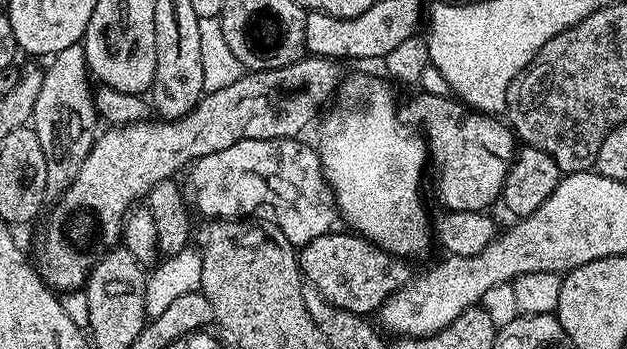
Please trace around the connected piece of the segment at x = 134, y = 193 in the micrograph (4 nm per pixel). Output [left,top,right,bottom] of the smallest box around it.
[35,55,343,291]

